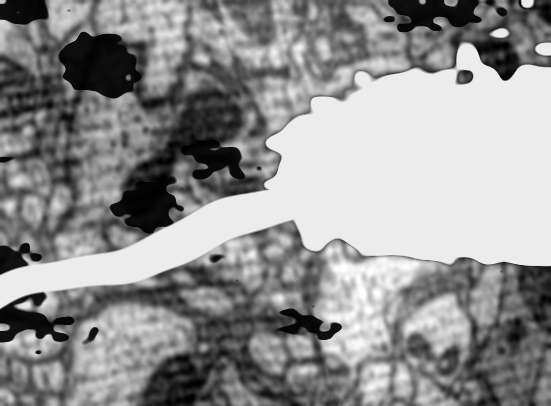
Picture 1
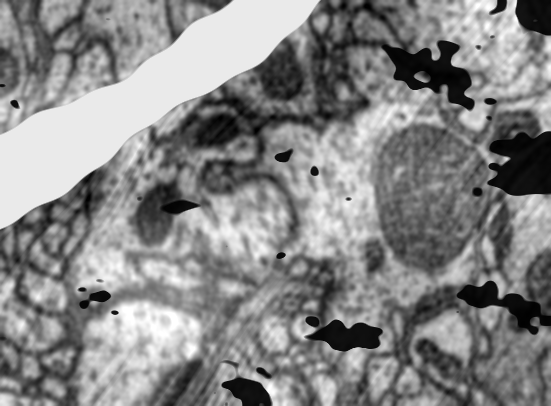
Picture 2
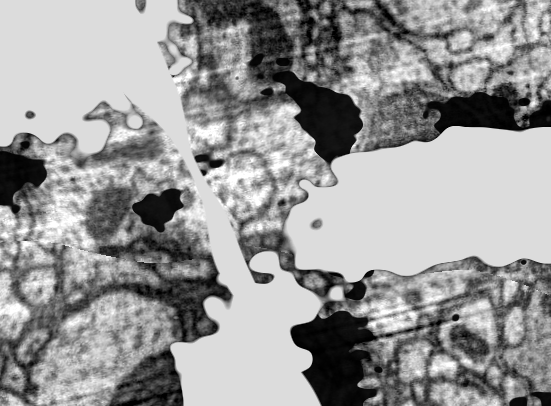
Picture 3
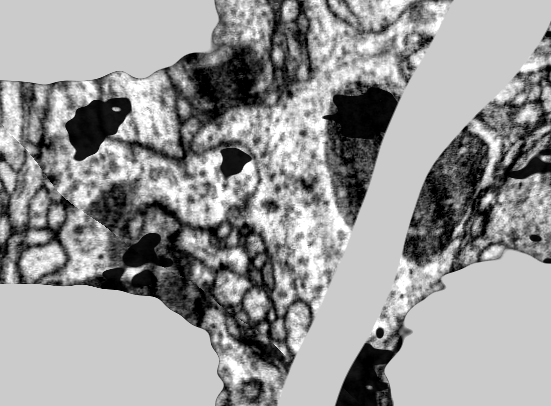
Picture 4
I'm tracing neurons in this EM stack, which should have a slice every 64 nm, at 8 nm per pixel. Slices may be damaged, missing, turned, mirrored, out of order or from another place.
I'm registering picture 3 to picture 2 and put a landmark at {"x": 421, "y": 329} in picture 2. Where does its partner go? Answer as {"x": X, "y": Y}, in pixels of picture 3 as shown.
{"x": 447, "y": 311}

